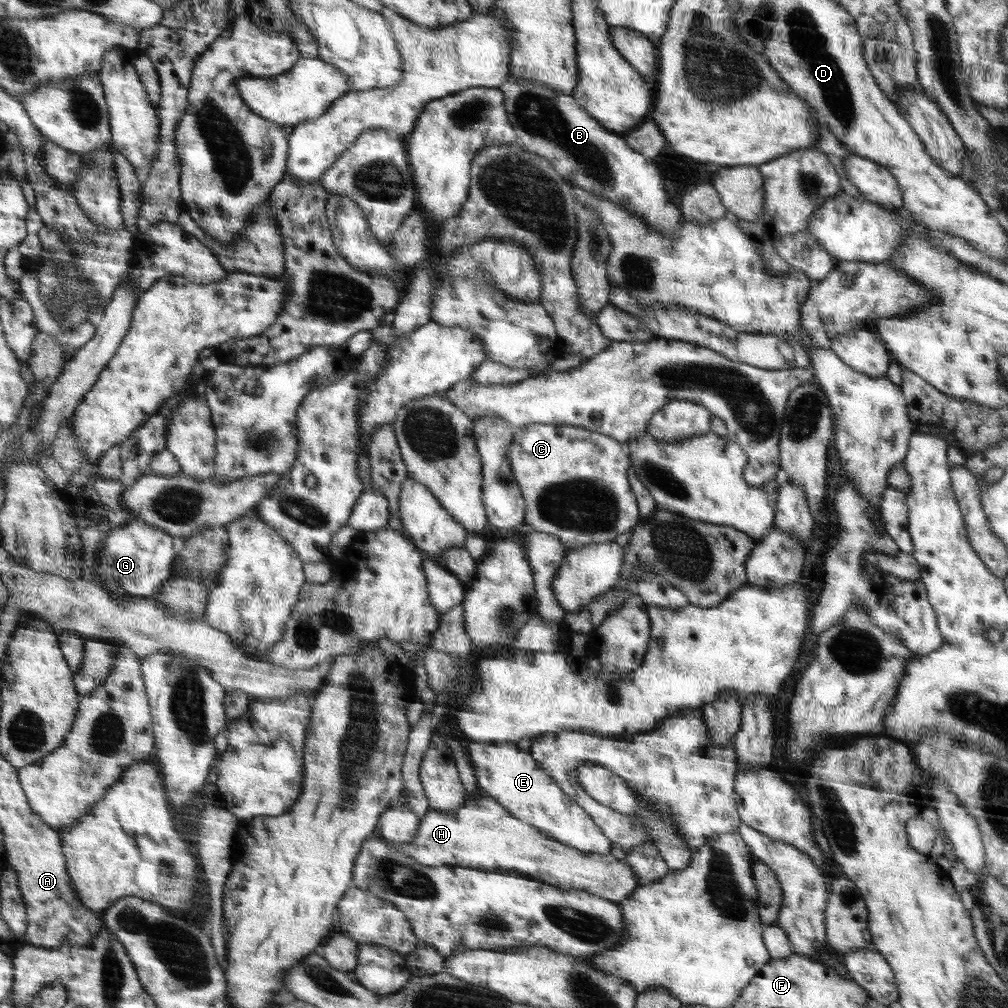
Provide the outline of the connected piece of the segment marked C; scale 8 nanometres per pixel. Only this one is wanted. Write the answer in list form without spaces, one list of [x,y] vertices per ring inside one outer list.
[[[530,424],[522,427],[512,440],[507,460],[526,502],[524,521],[532,525],[532,530],[560,537],[568,550],[614,541],[620,534],[631,532],[638,524],[639,504],[636,504],[626,480],[626,454],[615,438],[573,425]]]

